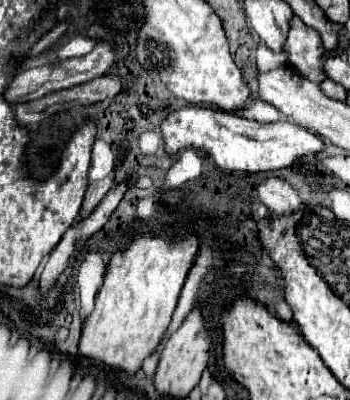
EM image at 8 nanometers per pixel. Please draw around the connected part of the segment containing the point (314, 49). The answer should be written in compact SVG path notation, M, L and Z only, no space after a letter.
M294 16L290 22L290 32L284 44L284 52L288 56L288 62L300 76L316 84L326 80L326 72L322 72L322 64L324 64L322 38L318 36L318 32L302 24L298 16Z

